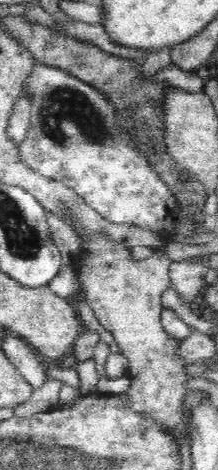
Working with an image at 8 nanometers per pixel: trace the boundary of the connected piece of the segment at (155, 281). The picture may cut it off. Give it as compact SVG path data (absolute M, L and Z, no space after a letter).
M67 212L60 219L65 225L75 229L77 235L79 235L79 253L73 259L73 263L79 267L77 275L79 275L79 281L81 281L81 295L83 295L87 307L93 311L95 318L105 330L114 336L120 353L129 360L130 386L124 394L132 399L132 403L129 404L130 407L141 410L143 414L153 416L153 418L163 422L165 426L169 426L169 430L177 436L179 449L181 449L181 441L183 441L183 421L180 421L181 401L183 401L185 395L192 395L193 393L187 389L187 383L185 382L189 378L185 370L187 363L176 357L176 353L174 353L181 341L169 338L161 328L161 299L163 293L171 285L169 277L171 259L163 256L162 246L158 247L158 253L154 257L147 259L135 258L130 247L113 240L113 236L109 236L105 230L93 232L87 240L85 234L81 234L77 230L77 225L71 222L71 219L77 219L77 216L71 216L71 212Z

